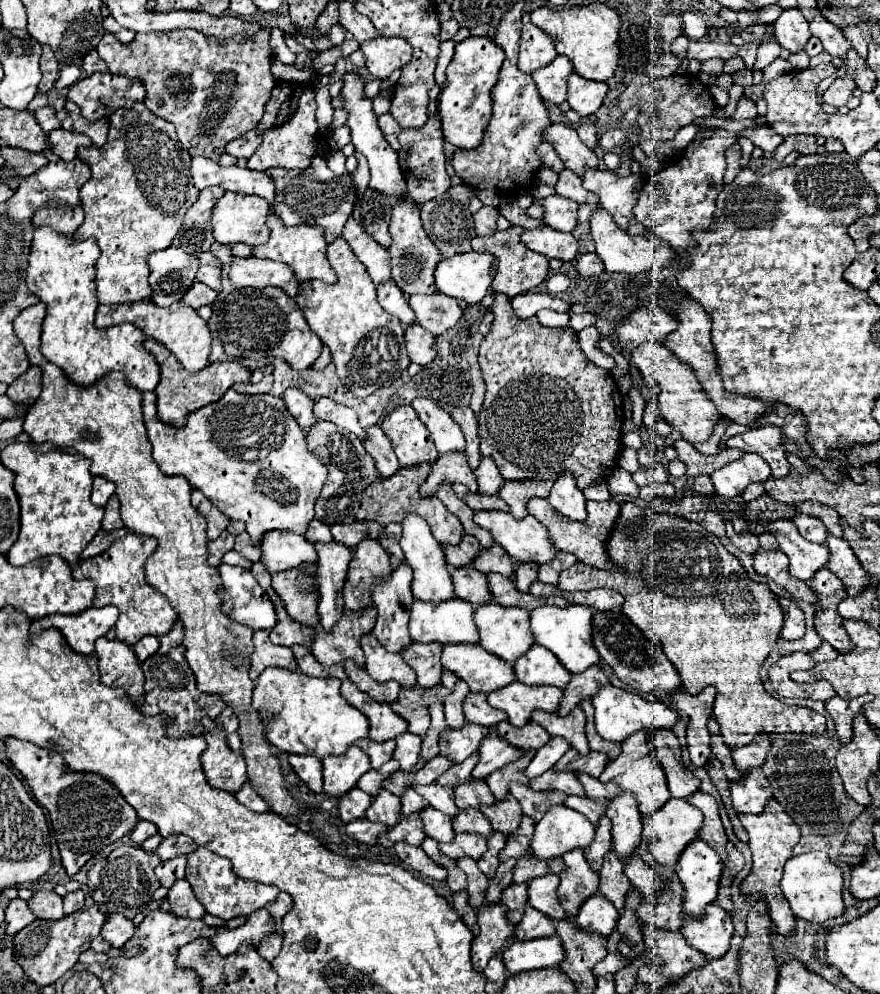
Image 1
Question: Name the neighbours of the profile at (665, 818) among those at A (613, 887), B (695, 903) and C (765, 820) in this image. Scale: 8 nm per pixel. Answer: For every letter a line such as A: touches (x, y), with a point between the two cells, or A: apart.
A: apart
B: touches (683, 849)
C: apart

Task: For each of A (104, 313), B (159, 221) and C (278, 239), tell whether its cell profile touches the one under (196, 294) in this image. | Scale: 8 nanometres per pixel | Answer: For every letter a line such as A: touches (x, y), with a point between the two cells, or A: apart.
A: touches (188, 305)
B: apart
C: apart

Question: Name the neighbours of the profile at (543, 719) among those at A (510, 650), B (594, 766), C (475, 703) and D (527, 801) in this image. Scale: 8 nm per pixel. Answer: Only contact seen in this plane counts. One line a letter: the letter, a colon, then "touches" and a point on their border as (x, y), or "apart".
A: apart
B: touches (579, 752)
C: apart
D: apart

